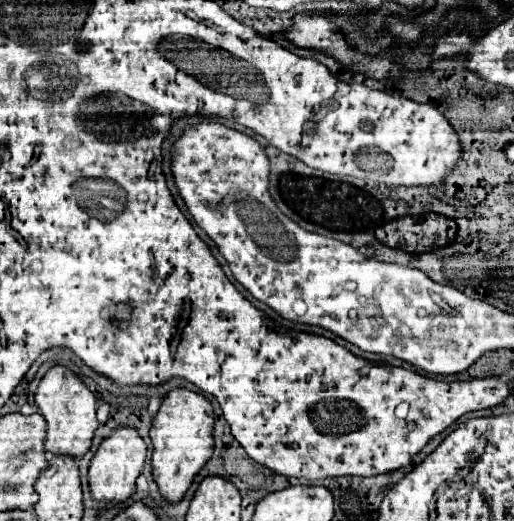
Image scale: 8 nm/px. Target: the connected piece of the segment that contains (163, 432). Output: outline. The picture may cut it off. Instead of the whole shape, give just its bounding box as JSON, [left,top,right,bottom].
[150,388,214,504]

